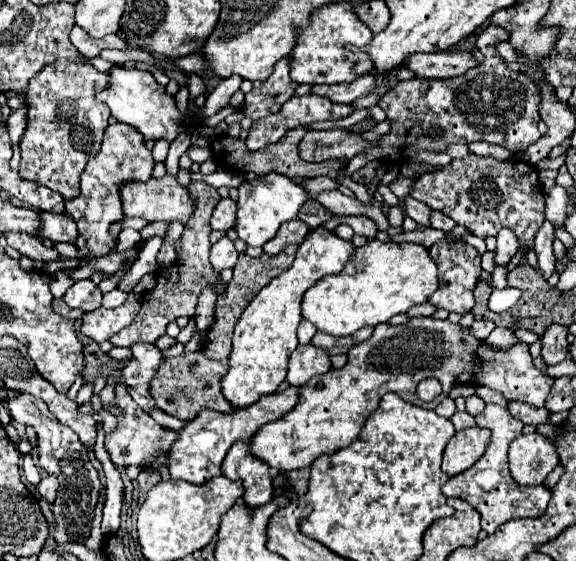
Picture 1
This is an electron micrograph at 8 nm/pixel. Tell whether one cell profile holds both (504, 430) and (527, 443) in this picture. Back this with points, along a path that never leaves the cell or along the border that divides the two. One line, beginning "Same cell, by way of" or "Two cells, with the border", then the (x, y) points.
Two cells, with the border (523, 434), (512, 440), (510, 448), (508, 448), (507, 457), (510, 474), (518, 484), (524, 486), (535, 486), (544, 483)

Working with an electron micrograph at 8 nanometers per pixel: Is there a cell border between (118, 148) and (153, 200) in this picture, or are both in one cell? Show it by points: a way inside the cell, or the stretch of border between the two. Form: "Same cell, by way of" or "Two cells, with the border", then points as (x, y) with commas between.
Two cells, with the border (125, 219), (119, 187), (125, 183), (131, 183), (131, 181), (145, 182), (152, 177)

